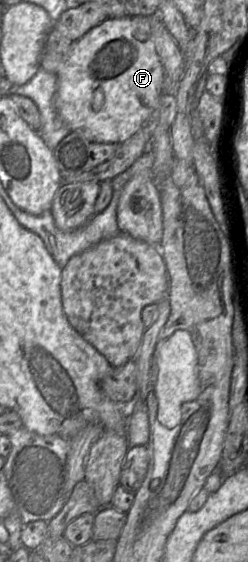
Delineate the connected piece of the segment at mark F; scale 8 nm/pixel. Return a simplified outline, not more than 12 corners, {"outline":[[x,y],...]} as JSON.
{"outline":[[149,16],[73,42],[55,107],[70,131],[122,144],[158,107]]}

